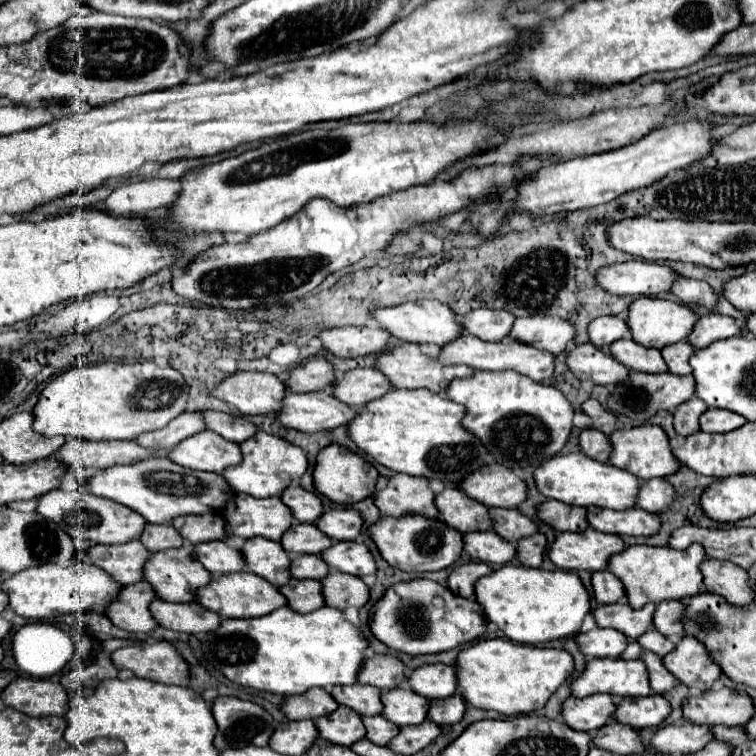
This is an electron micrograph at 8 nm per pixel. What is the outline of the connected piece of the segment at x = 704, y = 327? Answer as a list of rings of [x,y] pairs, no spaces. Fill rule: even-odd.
[[[710,313],[706,317],[700,317],[694,325],[694,331],[688,335],[688,341],[694,349],[702,349],[714,341],[728,339],[740,333],[740,327],[732,317]]]

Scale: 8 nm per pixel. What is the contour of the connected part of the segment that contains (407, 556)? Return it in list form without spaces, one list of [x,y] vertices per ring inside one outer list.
[[[422,515],[406,517],[380,517],[370,529],[370,539],[376,543],[382,559],[400,571],[440,571],[450,567],[462,553],[462,533],[450,529],[440,519],[428,519]]]

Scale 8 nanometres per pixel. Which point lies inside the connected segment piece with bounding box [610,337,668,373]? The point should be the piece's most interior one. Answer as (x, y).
(628, 352)

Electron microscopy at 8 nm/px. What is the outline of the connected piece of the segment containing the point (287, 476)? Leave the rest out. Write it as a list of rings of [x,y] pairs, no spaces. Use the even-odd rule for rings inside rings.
[[[258,431],[254,437],[242,441],[240,451],[242,451],[242,463],[224,469],[222,477],[234,491],[246,493],[246,495],[252,495],[258,499],[282,495],[282,489],[286,489],[288,485],[298,481],[308,469],[306,453],[302,453],[296,445],[290,445],[288,441],[284,441],[276,435],[268,435],[264,431]]]

